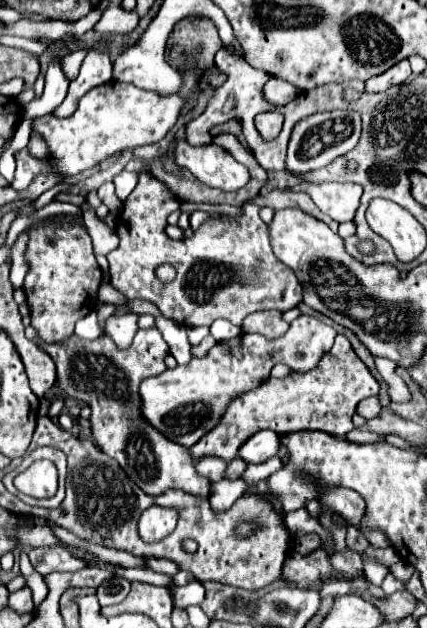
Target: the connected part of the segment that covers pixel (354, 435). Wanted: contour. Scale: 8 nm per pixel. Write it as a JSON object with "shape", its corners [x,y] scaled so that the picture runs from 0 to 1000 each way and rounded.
{"shape":[[[822,685],[813,694],[808,694],[817,704],[827,707],[878,707],[878,704],[892,704],[892,697],[883,691],[869,691],[859,685]]]}

